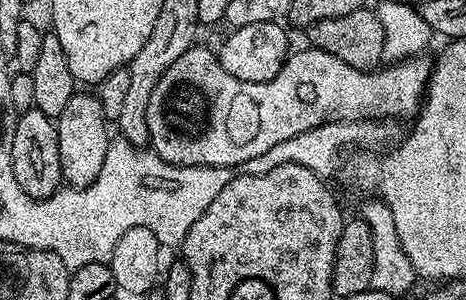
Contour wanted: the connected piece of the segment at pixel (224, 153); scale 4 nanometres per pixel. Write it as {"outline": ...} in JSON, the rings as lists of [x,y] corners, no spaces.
{"outline":[[[193,46],[188,52],[181,54],[181,58],[177,58],[177,62],[173,62],[173,66],[169,66],[169,70],[165,70],[165,74],[161,74],[157,86],[153,86],[153,94],[149,94],[149,102],[147,103],[147,130],[149,133],[150,147],[158,153],[165,162],[179,164],[183,168],[185,166],[213,166],[214,168],[234,169],[236,167],[235,164],[247,166],[261,154],[273,150],[273,146],[277,146],[281,142],[285,142],[289,138],[293,138],[302,132],[308,132],[314,128],[319,128],[323,124],[368,122],[367,120],[371,120],[370,122],[379,122],[387,118],[383,116],[412,115],[411,117],[414,117],[416,113],[420,111],[427,91],[427,81],[431,79],[432,65],[430,63],[426,64],[423,58],[408,58],[398,62],[391,62],[382,70],[364,70],[361,68],[354,68],[345,62],[341,62],[341,58],[333,58],[333,54],[325,54],[325,50],[317,50],[310,46],[304,46],[300,52],[292,51],[290,55],[288,55],[287,61],[283,63],[281,70],[277,74],[277,78],[273,78],[264,84],[261,82],[241,82],[241,78],[233,78],[233,74],[229,74],[223,69],[218,55],[216,55],[212,49],[210,52],[207,48],[199,47],[200,46]]]}

